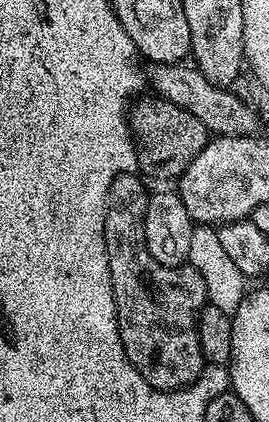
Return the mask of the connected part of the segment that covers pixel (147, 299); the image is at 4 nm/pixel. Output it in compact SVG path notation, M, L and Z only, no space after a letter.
M137 174L116 176L109 187L109 195L105 198L103 238L107 246L111 290L115 294L119 338L131 366L135 366L135 370L139 370L139 374L143 374L145 381L155 390L178 392L196 382L206 367L203 350L199 350L197 319L209 299L209 291L199 269L192 266L168 268L151 258L145 241L145 215L151 192L150 189L145 189L144 183L146 181Z

